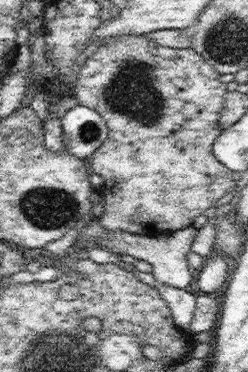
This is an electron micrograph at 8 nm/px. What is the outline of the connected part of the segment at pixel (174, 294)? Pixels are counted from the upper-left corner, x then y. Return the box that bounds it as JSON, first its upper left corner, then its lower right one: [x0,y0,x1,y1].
[133,270,197,336]

